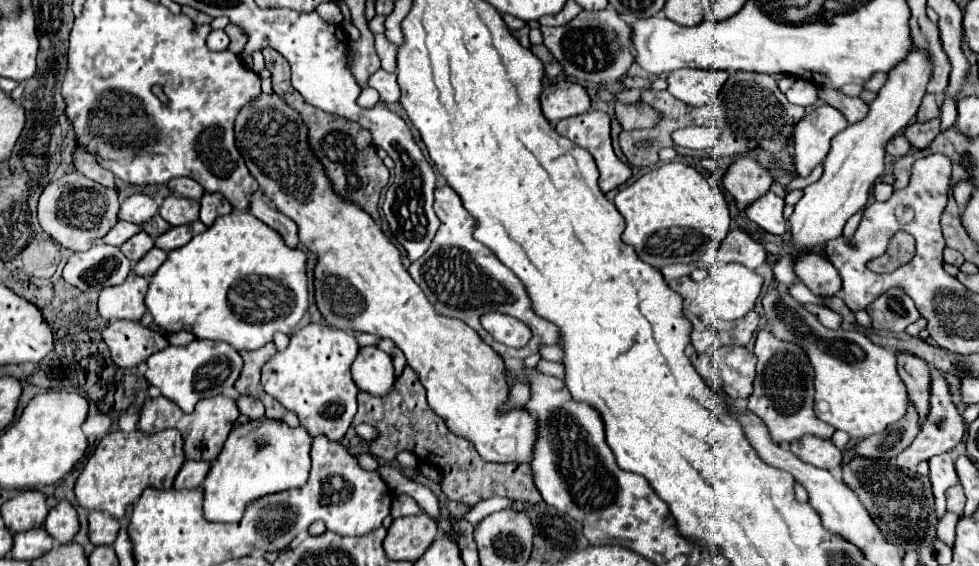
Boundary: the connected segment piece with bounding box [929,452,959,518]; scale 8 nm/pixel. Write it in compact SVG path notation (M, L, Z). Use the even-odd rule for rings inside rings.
M955 452L937 454L929 460L929 478L933 484L935 512L939 518L943 518L943 514L945 514L945 490L959 482L953 462L955 462Z

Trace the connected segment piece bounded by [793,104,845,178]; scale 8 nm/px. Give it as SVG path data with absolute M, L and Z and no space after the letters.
M821 104L795 126L795 170L799 176L807 178L811 170L825 160L831 138L845 130L841 122L845 122L841 112Z

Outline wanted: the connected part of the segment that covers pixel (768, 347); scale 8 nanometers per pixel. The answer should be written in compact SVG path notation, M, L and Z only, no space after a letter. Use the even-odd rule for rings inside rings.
M769 330L757 334L753 352L757 356L757 376L747 400L747 410L763 420L773 442L793 442L805 434L831 438L835 428L821 422L813 412L813 368L809 366L805 352L795 344L777 340Z

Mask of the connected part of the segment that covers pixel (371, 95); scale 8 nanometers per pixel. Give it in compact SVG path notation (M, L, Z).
M363 88L357 98L357 104L361 108L373 108L373 106L377 106L377 102L379 102L379 94L373 88Z

